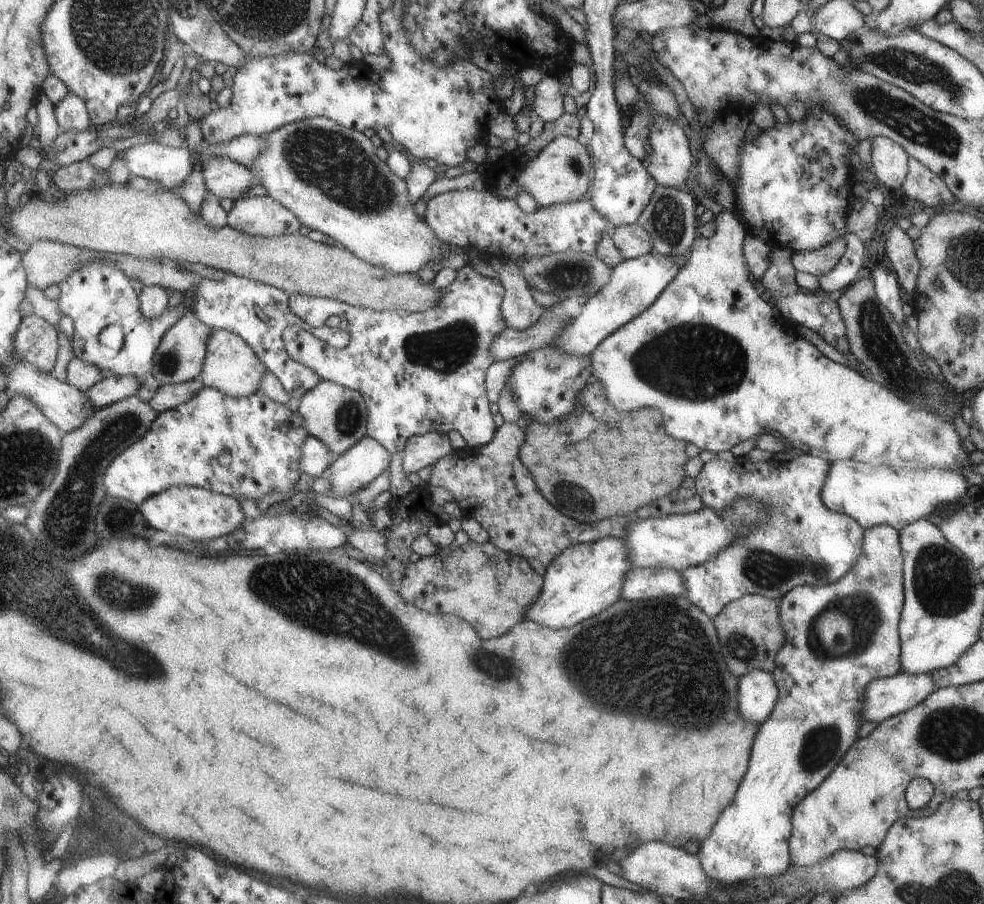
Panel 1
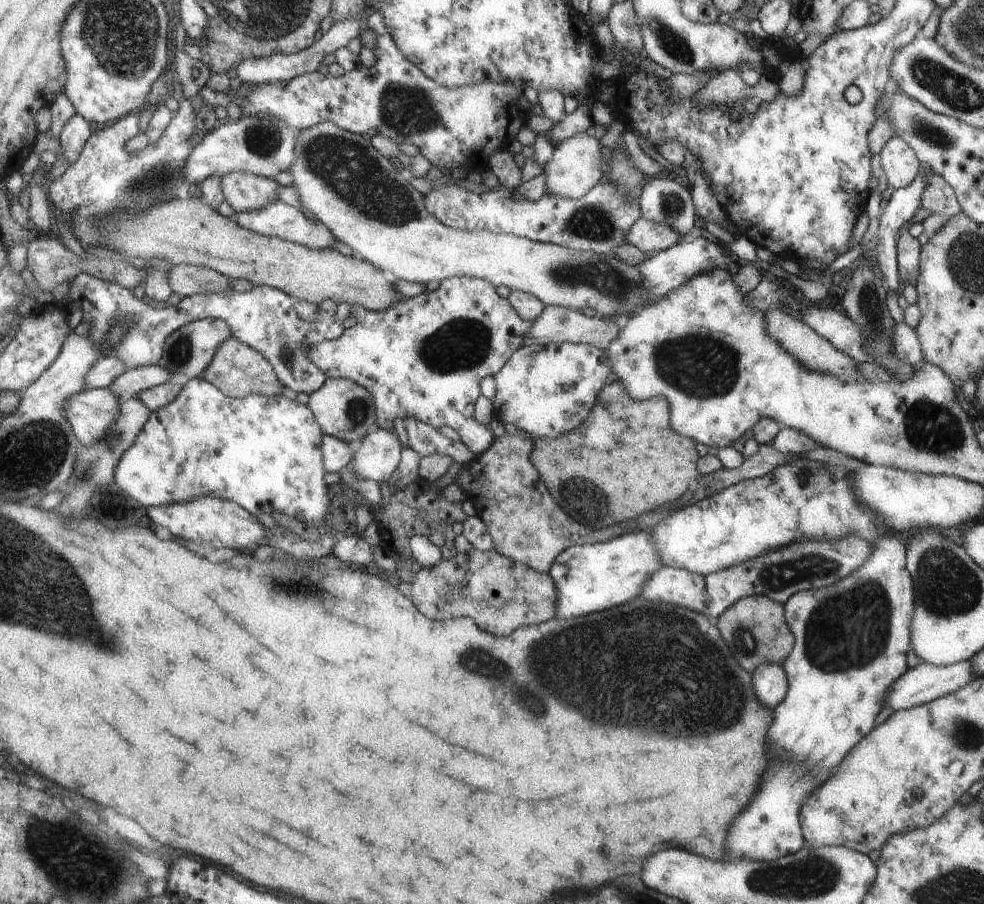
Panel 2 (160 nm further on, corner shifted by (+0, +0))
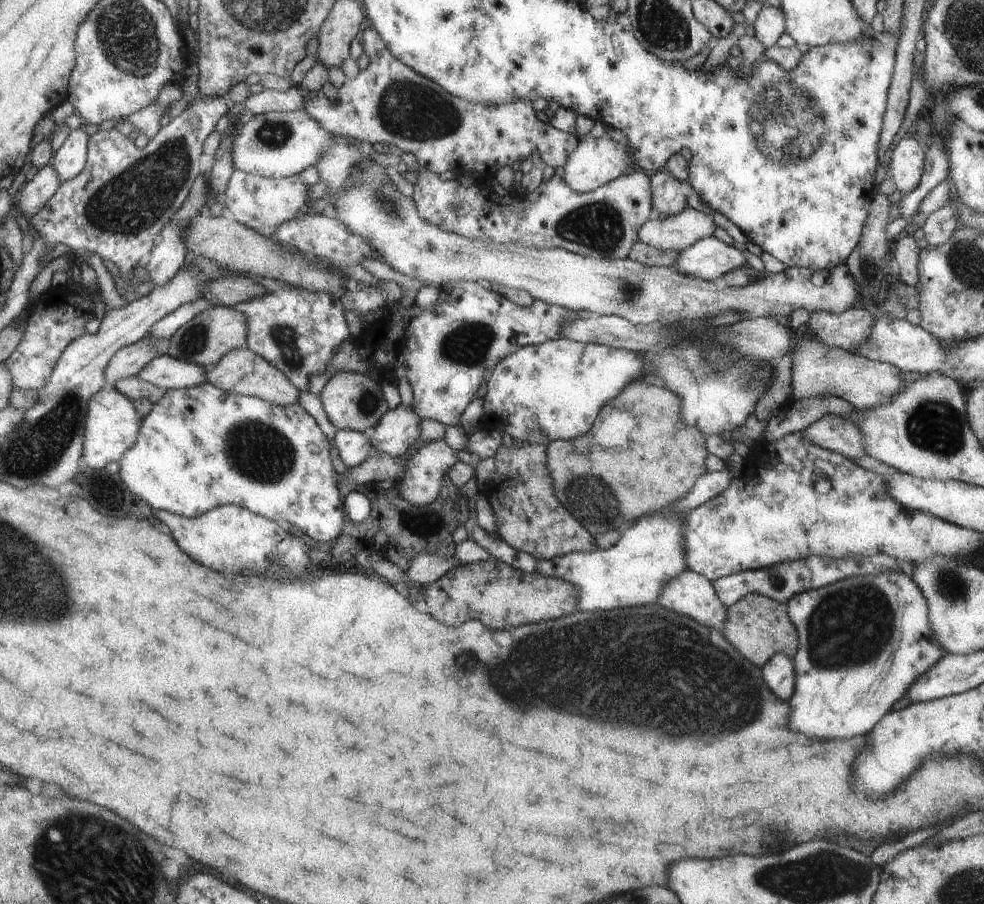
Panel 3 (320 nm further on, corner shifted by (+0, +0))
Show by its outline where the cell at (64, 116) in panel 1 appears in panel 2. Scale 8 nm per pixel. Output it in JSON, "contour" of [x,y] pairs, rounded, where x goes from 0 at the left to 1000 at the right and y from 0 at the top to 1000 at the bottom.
{"contour":[[[82,126],[76,127],[64,143],[61,155],[63,157],[63,174],[74,185],[83,171],[85,162],[95,150],[92,137]]]}

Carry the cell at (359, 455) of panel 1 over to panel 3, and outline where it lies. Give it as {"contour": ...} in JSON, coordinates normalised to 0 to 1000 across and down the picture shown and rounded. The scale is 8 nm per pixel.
{"contour":[[[405,446],[401,451],[394,452],[393,458],[379,472],[379,481],[375,485],[378,500],[408,504],[426,482],[427,465],[418,449]]]}

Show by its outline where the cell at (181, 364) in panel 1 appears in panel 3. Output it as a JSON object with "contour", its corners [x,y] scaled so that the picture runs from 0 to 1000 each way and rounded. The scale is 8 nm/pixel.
{"contour":[[[221,337],[203,345],[188,357],[175,372],[172,393],[215,407],[230,390],[236,386],[249,386],[252,365],[250,352],[235,340]]]}

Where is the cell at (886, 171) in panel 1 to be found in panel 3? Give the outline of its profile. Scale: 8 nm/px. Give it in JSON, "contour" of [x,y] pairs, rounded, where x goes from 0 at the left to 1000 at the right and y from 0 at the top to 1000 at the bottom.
{"contour":[[[922,148],[908,164],[900,188],[916,215],[922,215],[932,208],[939,192],[938,162]]]}

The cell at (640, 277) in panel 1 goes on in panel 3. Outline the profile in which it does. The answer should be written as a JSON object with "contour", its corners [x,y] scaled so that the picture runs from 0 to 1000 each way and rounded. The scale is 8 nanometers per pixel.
{"contour":[[[725,261],[707,265],[702,273],[688,281],[682,295],[686,295],[688,301],[720,311],[757,292],[757,285],[748,271],[741,272]]]}

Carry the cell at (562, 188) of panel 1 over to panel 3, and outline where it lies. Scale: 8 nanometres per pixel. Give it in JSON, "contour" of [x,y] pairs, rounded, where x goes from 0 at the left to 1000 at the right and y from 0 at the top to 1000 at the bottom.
{"contour":[[[597,149],[578,173],[578,177],[570,186],[570,190],[578,208],[587,213],[596,213],[604,211],[623,197],[627,197],[629,192],[637,191],[637,186],[639,186],[639,173],[629,156],[623,157],[616,149],[609,153]]]}

